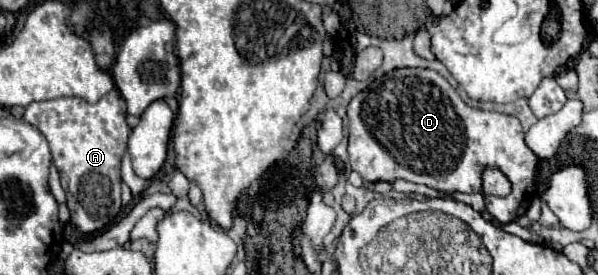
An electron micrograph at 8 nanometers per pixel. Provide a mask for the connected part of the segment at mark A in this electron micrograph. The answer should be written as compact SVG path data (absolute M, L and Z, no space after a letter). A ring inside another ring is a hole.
M118 90L108 92L96 104L82 98L56 98L32 102L24 120L36 126L48 140L54 166L60 172L66 194L72 194L78 204L68 204L72 222L84 234L100 232L120 212L120 160L126 152L130 128L126 124L126 102Z

